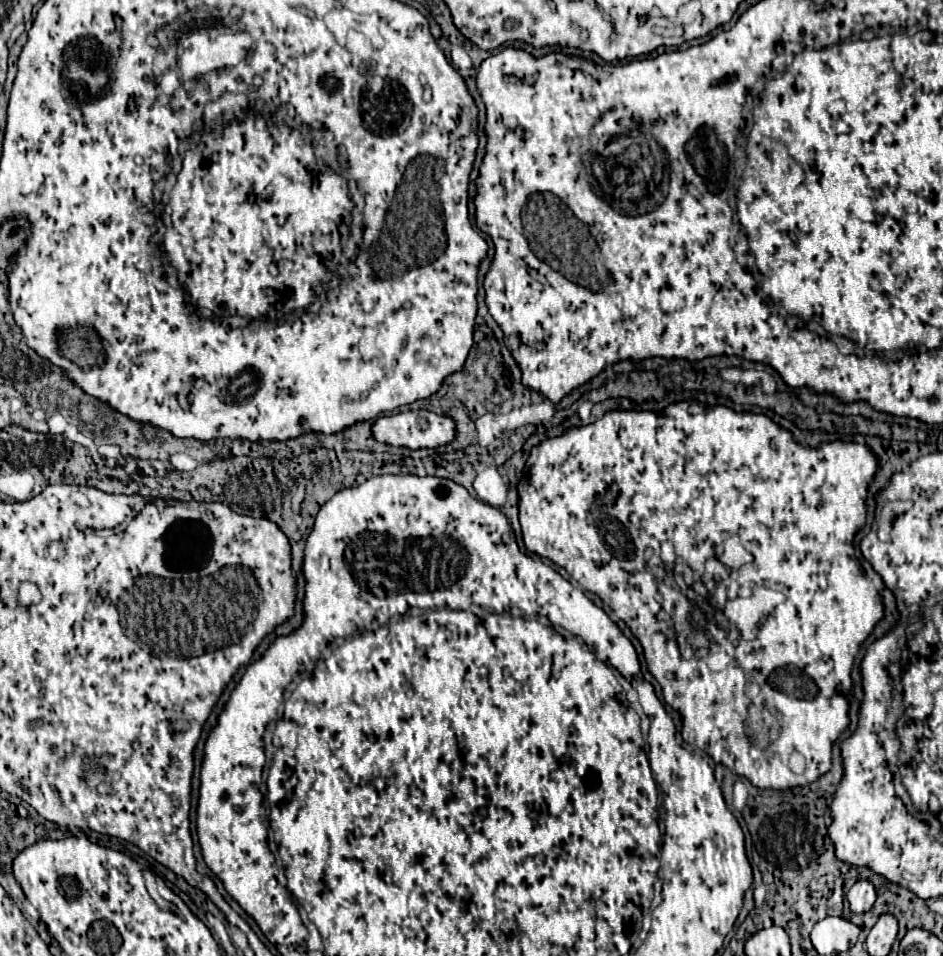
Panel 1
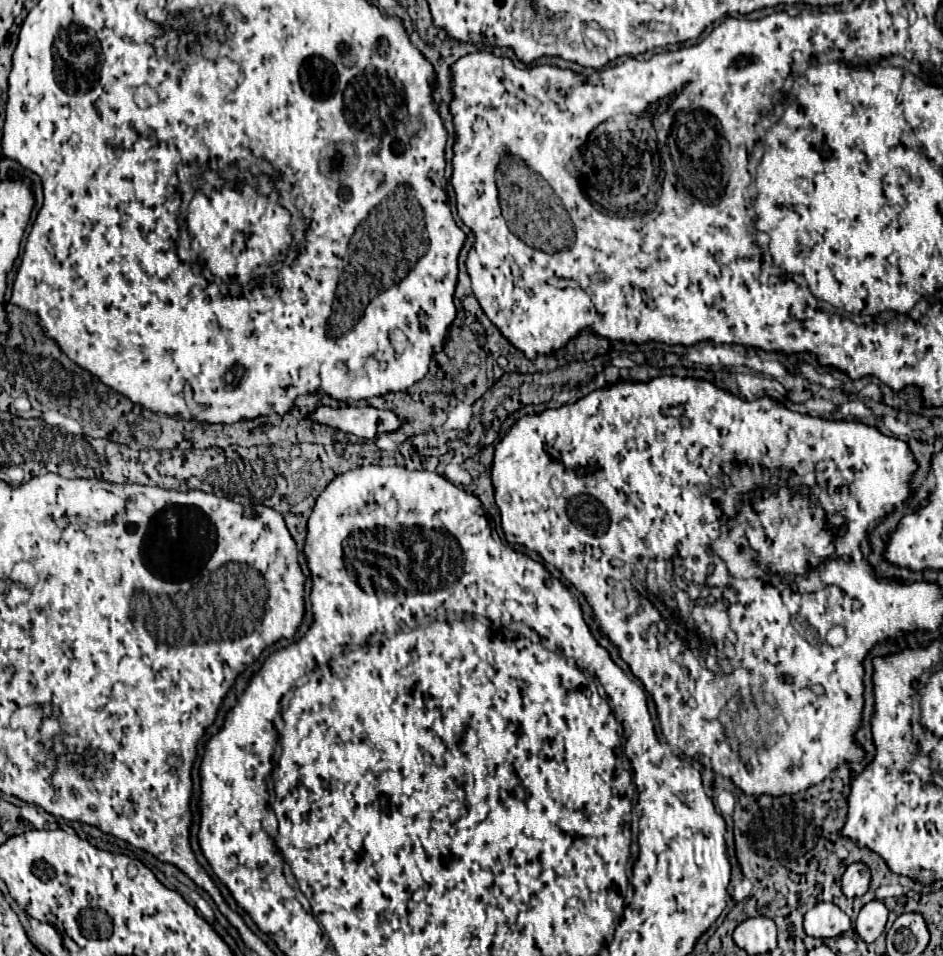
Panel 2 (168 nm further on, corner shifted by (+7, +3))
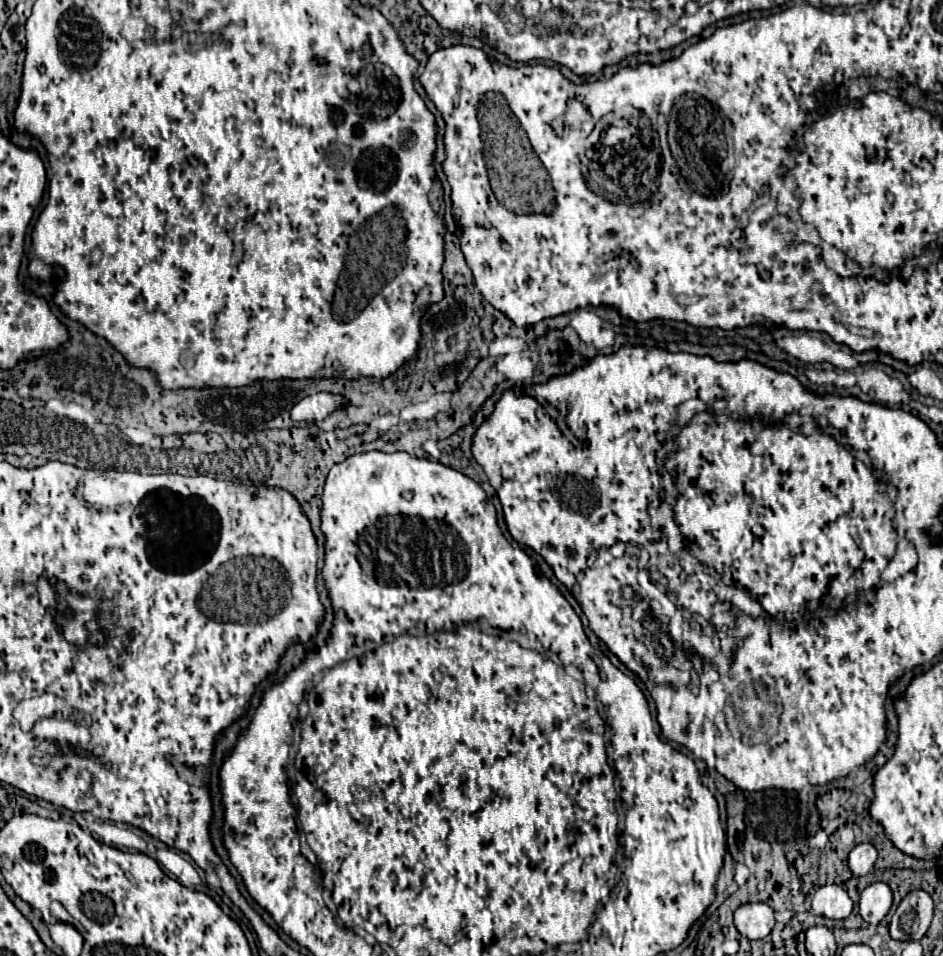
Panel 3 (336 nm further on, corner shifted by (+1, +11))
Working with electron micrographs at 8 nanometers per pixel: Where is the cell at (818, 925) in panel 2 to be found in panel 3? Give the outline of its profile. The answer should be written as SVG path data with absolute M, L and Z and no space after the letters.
M824 885L812 897L812 913L832 921L842 921L852 913L852 899L838 885Z

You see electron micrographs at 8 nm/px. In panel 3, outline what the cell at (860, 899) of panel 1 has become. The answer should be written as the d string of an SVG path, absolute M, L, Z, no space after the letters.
M862 843L858 847L854 847L848 855L848 867L854 875L864 877L870 873L870 869L876 863L876 849L870 843Z

